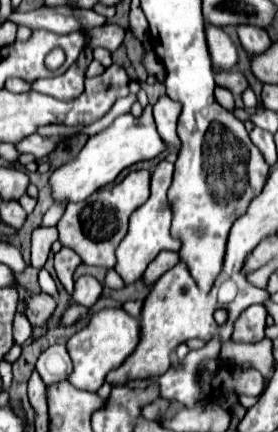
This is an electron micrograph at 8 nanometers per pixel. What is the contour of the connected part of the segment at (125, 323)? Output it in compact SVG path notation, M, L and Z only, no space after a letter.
M101 309L93 313L89 325L77 331L67 341L67 351L73 361L73 373L69 373L67 381L77 389L97 391L103 385L105 375L111 369L119 367L125 361L125 357L133 353L137 341L139 341L139 321L129 317L123 309Z

